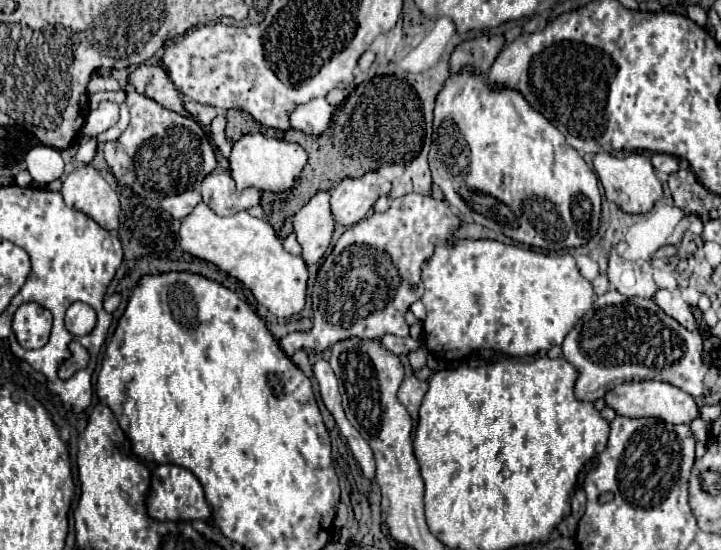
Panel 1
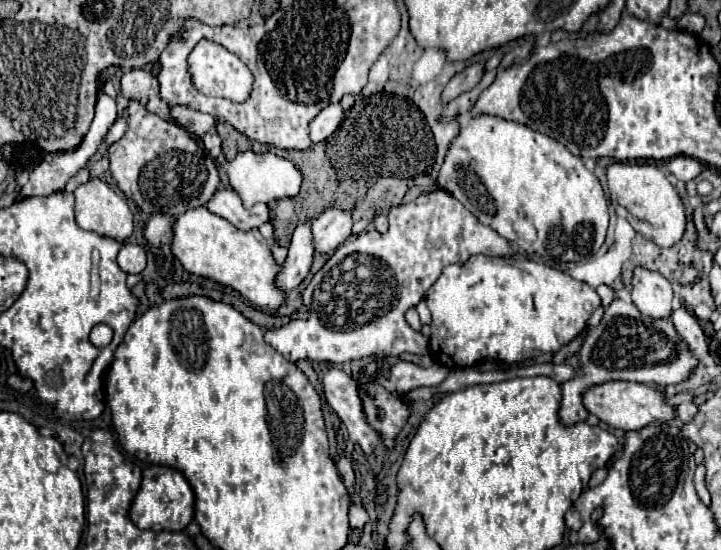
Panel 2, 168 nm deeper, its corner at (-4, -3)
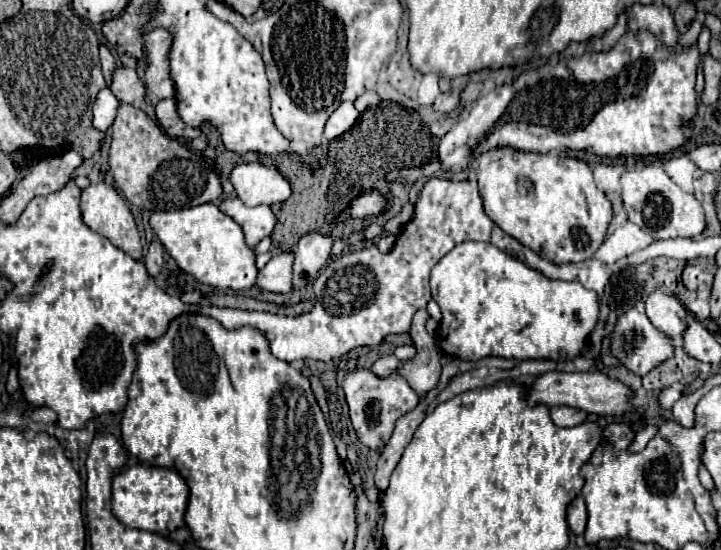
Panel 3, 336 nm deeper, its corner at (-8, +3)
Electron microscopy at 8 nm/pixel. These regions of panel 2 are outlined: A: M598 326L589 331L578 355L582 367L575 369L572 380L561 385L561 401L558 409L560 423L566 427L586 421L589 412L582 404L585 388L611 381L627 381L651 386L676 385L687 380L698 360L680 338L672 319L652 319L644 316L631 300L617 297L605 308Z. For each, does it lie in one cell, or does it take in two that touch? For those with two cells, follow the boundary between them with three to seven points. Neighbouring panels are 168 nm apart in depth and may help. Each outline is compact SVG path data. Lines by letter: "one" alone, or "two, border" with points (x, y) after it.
A: one

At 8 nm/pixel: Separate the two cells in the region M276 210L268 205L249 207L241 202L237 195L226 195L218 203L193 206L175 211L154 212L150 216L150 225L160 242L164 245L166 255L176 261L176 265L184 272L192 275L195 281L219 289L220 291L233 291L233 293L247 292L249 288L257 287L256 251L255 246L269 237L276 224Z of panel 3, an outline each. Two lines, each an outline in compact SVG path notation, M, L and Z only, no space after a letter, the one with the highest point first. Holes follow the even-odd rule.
M226 195L217 203L218 208L233 218L244 232L246 244L252 249L269 237L276 224L276 210L268 205L249 207L241 202L237 195Z
M207 202L181 210L154 212L149 220L155 237L164 245L166 255L170 255L176 265L192 275L195 281L233 293L245 293L249 288L257 287L257 253L246 244L239 224L224 214L217 203Z

